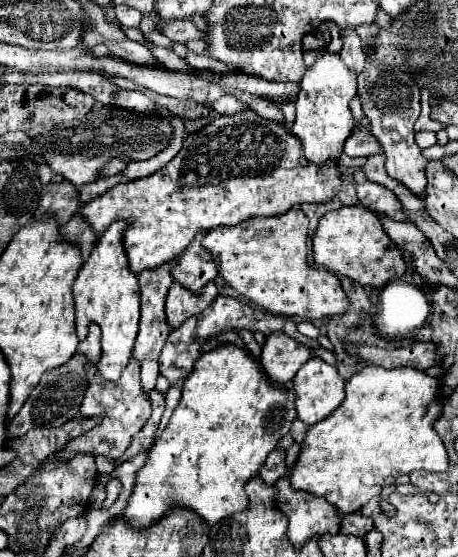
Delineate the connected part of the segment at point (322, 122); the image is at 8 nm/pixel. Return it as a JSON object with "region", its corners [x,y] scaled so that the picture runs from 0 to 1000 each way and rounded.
{"region":[[[705,97],[662,136],[657,162],[648,169],[648,215],[635,230],[640,244],[657,251],[662,276],[688,294],[714,287],[740,291],[753,251],[771,233],[771,208],[762,197],[762,180],[779,169],[779,136],[749,118],[740,97]]]}

